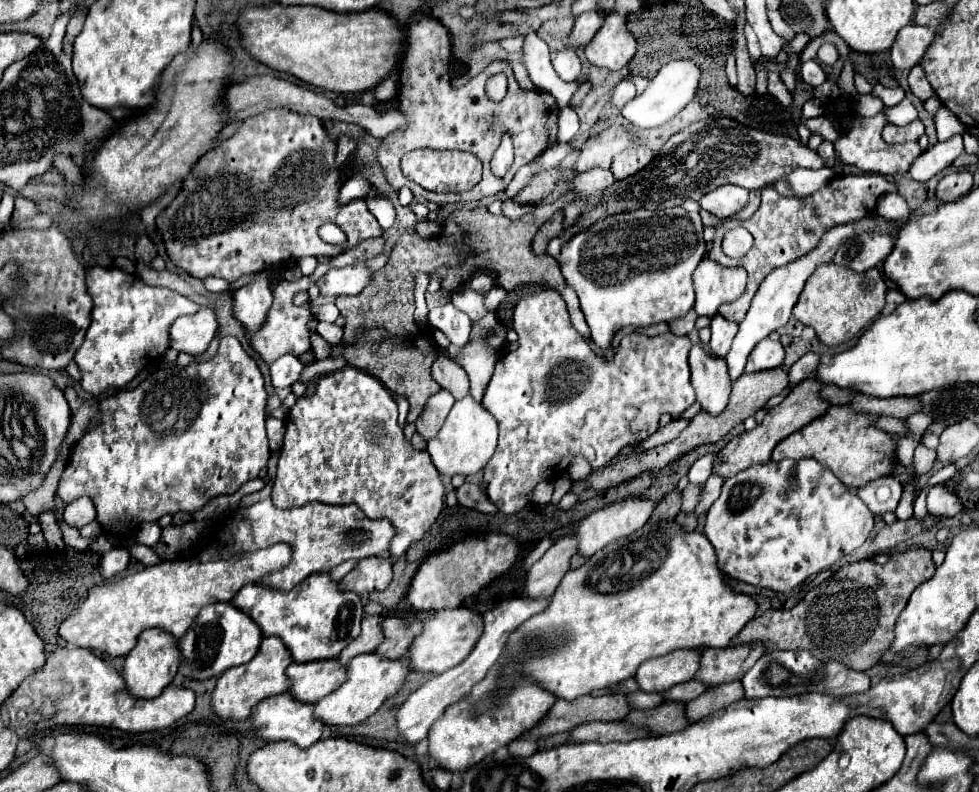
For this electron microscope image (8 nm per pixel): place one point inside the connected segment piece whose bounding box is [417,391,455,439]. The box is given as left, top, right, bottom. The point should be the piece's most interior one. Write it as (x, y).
(438, 407)

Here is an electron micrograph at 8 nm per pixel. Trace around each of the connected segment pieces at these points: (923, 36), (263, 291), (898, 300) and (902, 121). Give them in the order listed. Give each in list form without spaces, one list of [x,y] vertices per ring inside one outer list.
[[[907,25],[899,31],[895,43],[891,45],[891,59],[897,69],[911,69],[925,55],[929,45],[935,39],[935,31],[931,27]]]
[[[257,273],[249,285],[237,289],[233,293],[233,301],[233,313],[241,321],[241,325],[249,331],[259,329],[273,302],[273,291],[267,273]]]
[[[897,289],[887,291],[887,303],[885,303],[885,307],[883,307],[881,315],[889,315],[889,313],[893,313],[893,311],[895,311],[895,307],[897,307],[897,305],[901,305],[905,299],[907,299],[907,297],[905,297],[901,291],[897,291]]]
[[[905,97],[899,105],[889,107],[889,109],[883,109],[883,111],[887,113],[887,119],[889,119],[889,123],[893,123],[893,125],[907,125],[907,123],[911,123],[911,121],[917,119],[915,107],[913,107],[913,103],[911,103],[907,97]]]

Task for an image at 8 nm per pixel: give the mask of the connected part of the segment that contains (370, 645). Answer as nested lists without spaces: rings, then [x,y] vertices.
[[[373,615],[373,617],[365,617],[361,621],[361,635],[351,641],[339,655],[337,655],[337,663],[339,665],[347,665],[353,657],[363,655],[363,653],[373,653],[373,649],[381,643],[381,617]]]

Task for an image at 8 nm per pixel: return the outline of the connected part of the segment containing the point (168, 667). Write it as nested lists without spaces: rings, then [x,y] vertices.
[[[147,629],[139,635],[135,647],[125,657],[121,677],[125,679],[127,691],[137,699],[153,699],[163,693],[165,687],[171,685],[173,677],[177,675],[181,657],[177,657],[177,639],[161,629]]]

